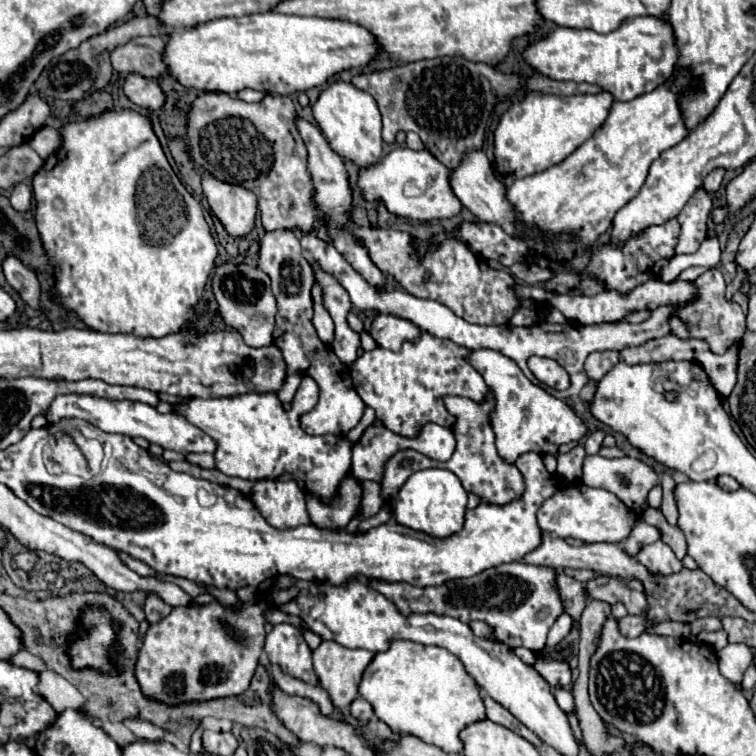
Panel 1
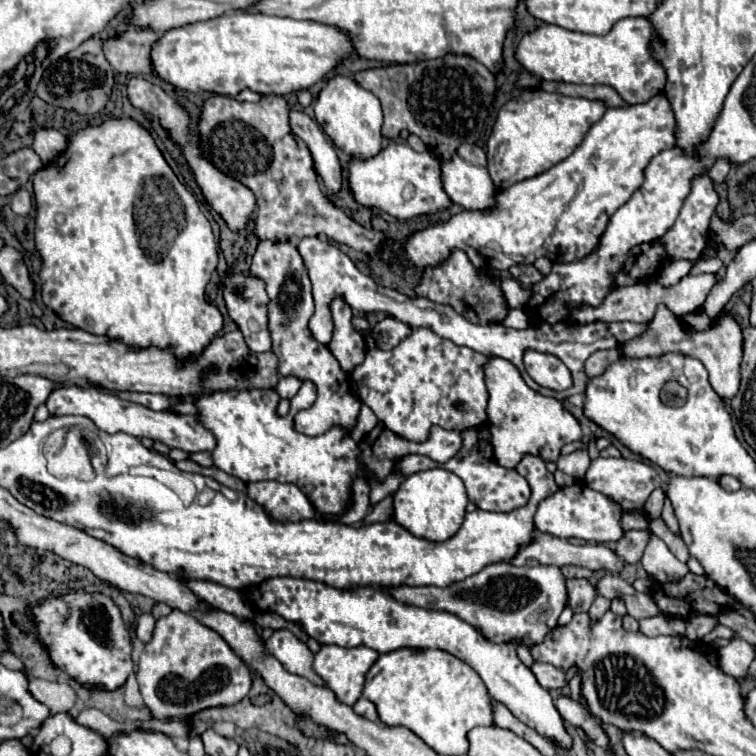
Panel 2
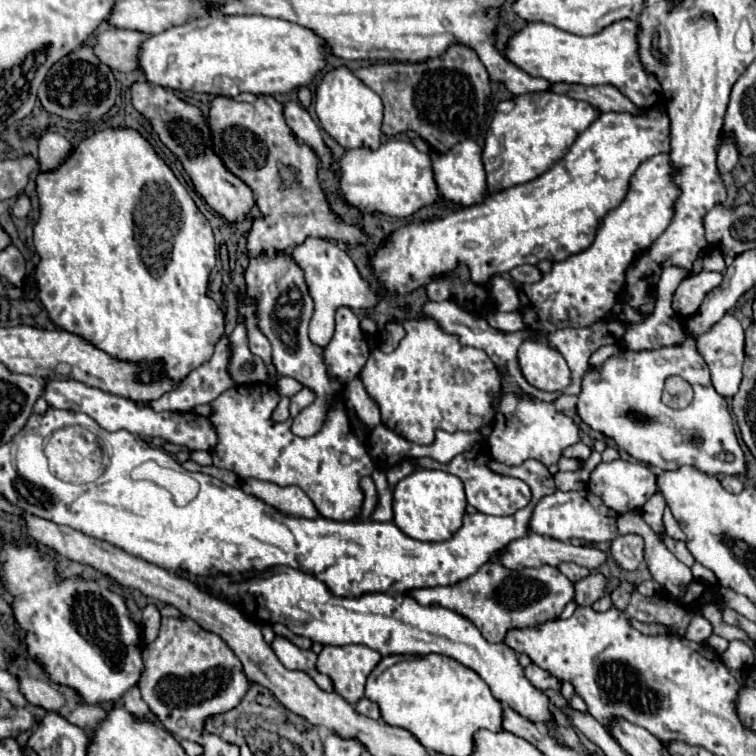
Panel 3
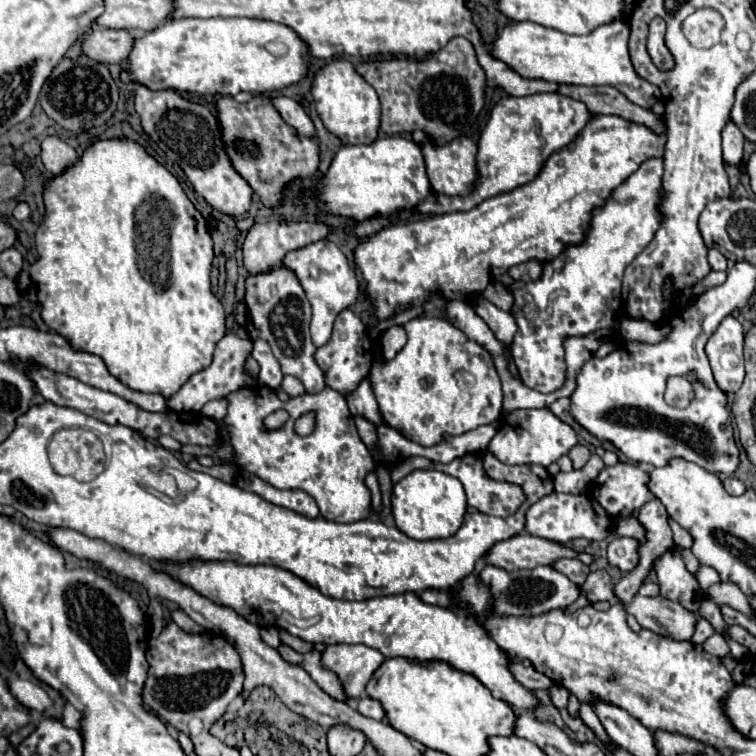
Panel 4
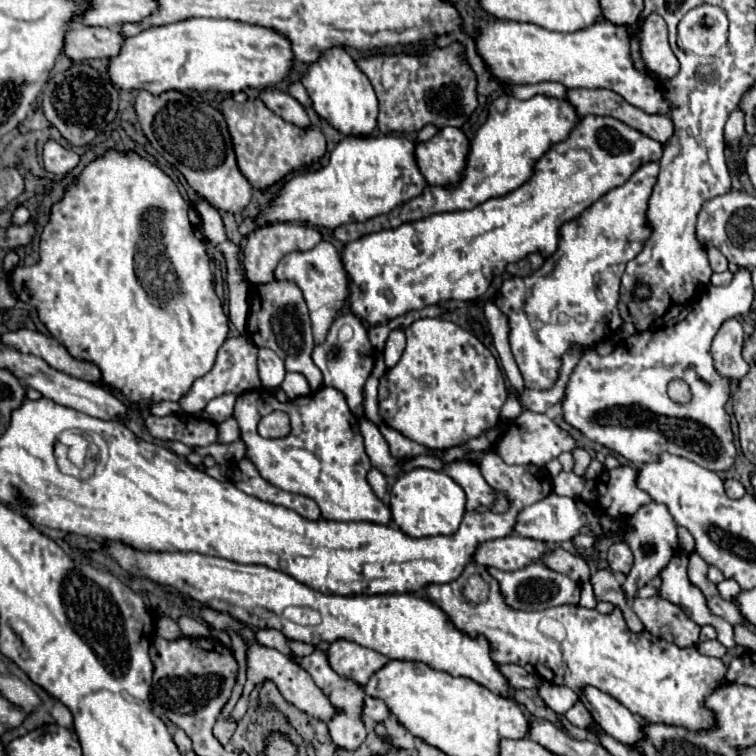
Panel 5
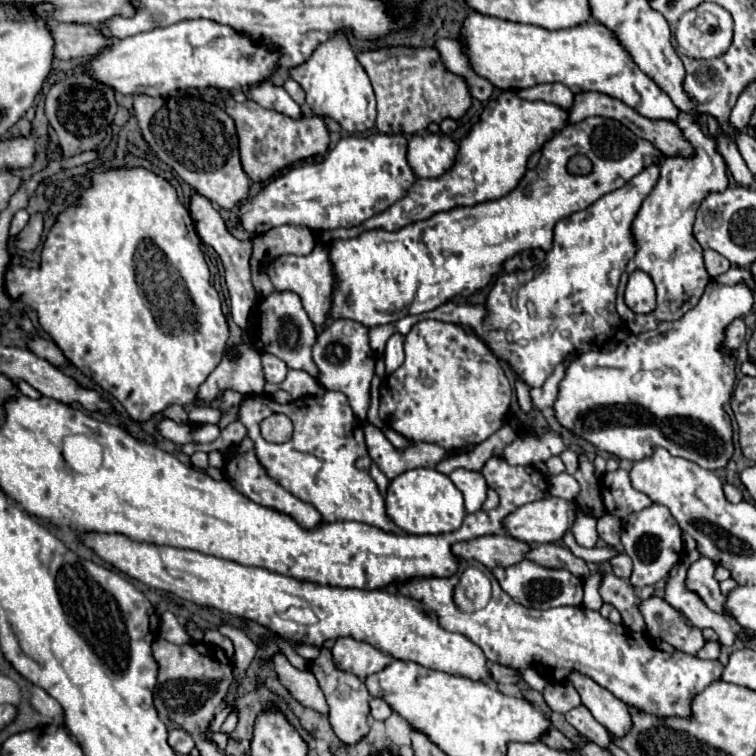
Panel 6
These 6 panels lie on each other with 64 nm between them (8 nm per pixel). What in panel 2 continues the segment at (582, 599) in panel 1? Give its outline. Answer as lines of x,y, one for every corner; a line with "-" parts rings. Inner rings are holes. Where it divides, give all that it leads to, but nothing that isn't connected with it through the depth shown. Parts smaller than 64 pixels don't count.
566,580
568,590
568,606
572,612
586,612
596,596
596,588
592,588
590,580

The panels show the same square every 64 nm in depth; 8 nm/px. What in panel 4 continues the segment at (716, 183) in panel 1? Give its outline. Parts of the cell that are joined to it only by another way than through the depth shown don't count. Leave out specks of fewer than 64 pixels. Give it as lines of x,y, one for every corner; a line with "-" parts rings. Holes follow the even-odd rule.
728,122
726,128
722,130
722,158
726,166
738,166
742,162
742,146
744,146
744,136
736,128
736,124

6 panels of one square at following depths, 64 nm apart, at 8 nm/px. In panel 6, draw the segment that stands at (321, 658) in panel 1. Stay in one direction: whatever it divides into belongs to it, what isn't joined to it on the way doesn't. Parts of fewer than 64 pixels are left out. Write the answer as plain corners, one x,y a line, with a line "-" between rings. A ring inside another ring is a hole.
338,638
332,646
332,658
336,668
352,672
362,680
374,672
380,672
392,662
392,656
382,654
370,644
358,642
354,638

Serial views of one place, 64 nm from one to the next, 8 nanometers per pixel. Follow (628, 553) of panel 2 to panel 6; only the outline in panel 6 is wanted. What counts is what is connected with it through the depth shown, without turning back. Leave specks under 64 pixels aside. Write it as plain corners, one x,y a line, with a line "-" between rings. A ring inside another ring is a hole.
620,552
616,554
612,560
610,560
610,566
612,566
612,572
616,576
630,576
632,574
632,560
628,554

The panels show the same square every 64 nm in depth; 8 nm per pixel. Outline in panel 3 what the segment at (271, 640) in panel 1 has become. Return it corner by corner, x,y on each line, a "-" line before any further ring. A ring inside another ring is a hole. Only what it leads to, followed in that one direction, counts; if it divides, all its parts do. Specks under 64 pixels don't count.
276,636
274,642
270,644
270,648
274,650
274,654
278,656
278,660
290,668
290,670
300,670
300,672
306,672
322,690
326,692
332,692
332,682
328,680
328,676
316,672
316,654
312,650
302,650
298,648
294,642
290,642
288,638
284,636

